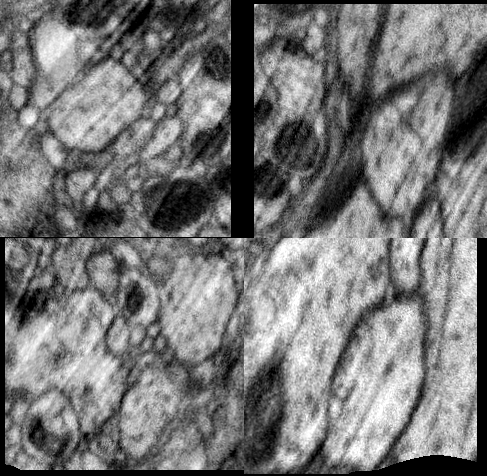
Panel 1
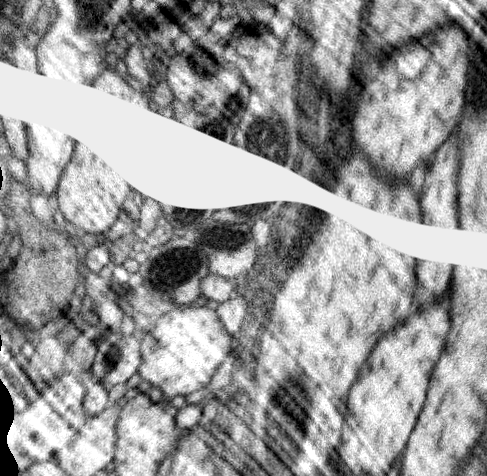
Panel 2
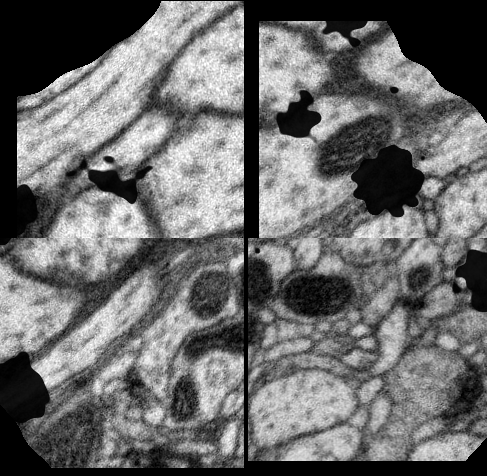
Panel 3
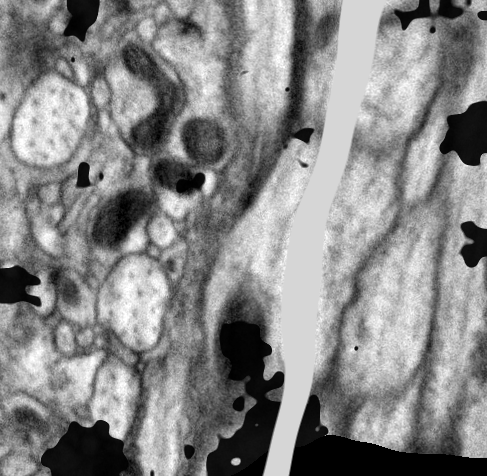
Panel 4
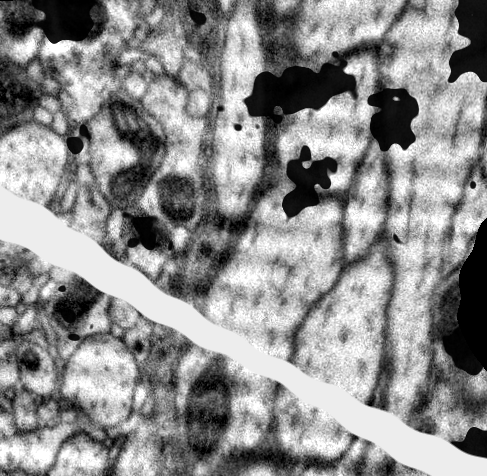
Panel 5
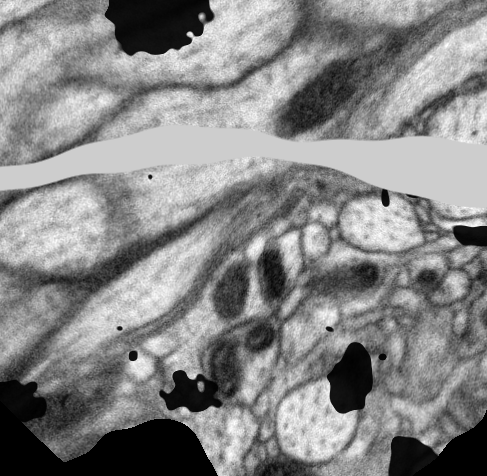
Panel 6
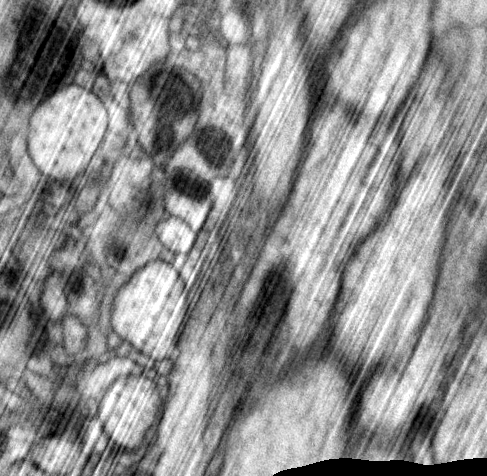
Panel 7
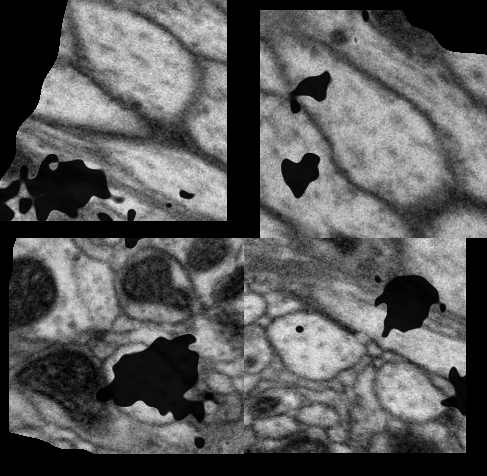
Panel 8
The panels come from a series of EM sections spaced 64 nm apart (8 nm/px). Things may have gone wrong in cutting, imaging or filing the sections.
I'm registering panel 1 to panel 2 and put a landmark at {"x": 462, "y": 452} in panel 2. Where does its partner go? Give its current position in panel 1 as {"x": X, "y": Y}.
{"x": 471, "y": 435}

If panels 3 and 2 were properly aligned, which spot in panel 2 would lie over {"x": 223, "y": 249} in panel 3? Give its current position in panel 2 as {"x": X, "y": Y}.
{"x": 283, "y": 223}

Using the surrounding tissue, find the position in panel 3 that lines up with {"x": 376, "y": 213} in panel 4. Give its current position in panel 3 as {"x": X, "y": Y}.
{"x": 180, "y": 150}

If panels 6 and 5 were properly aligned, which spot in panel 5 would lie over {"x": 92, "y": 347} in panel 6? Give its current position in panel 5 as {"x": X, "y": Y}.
{"x": 229, "y": 59}

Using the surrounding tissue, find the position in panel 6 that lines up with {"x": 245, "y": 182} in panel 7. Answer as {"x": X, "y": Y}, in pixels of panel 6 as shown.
{"x": 237, "y": 240}

